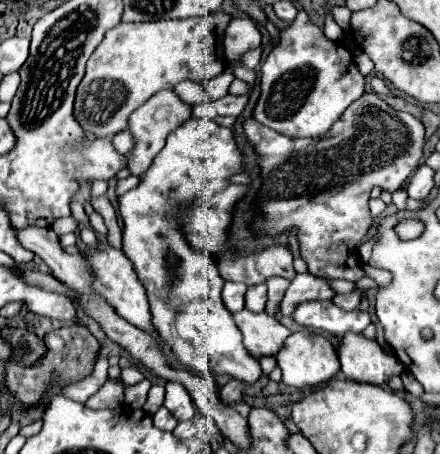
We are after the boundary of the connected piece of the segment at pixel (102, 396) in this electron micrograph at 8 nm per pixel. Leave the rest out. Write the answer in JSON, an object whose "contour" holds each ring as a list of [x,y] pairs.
{"contour":[[[106,380],[106,384],[86,400],[86,406],[100,410],[100,408],[116,408],[122,402],[124,402],[124,386],[120,382]]]}

